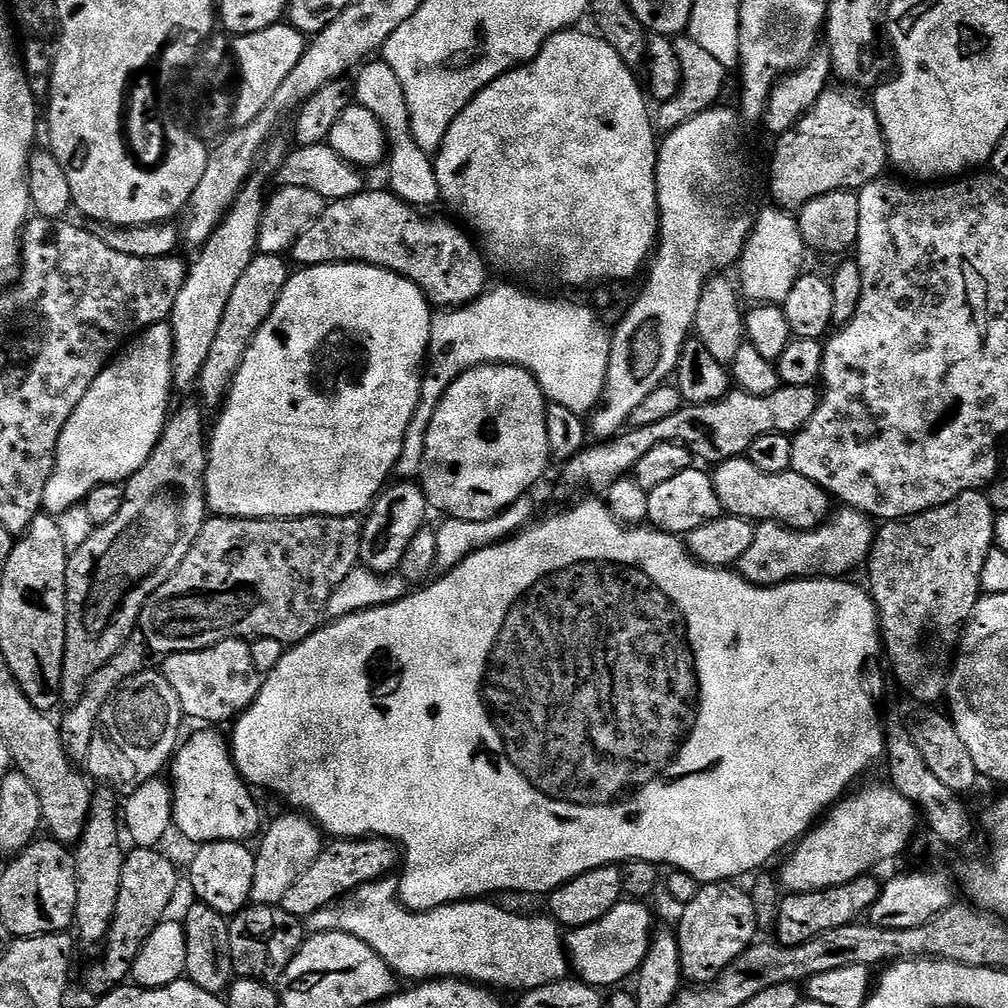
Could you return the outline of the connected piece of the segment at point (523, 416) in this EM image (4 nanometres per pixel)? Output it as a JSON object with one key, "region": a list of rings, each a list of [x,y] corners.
{"region":[[[479,364],[477,368],[470,368],[463,372],[457,380],[448,387],[446,394],[440,399],[440,405],[434,410],[434,418],[430,418],[430,430],[426,434],[426,450],[424,461],[420,467],[419,483],[424,490],[424,496],[429,505],[440,512],[445,512],[445,517],[453,520],[469,520],[470,522],[482,522],[494,518],[504,508],[509,508],[522,494],[526,494],[542,478],[544,472],[549,471],[550,457],[548,455],[548,443],[546,442],[546,410],[548,404],[543,390],[538,382],[525,368],[519,364]]]}

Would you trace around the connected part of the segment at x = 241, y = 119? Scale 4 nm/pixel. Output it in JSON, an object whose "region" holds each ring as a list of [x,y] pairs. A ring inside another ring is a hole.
{"region":[[[287,22],[270,26],[266,30],[258,30],[258,34],[238,36],[231,41],[230,48],[234,53],[234,62],[240,67],[240,89],[234,92],[231,123],[237,128],[250,126],[266,106],[270,106],[270,98],[274,98],[278,86],[286,82],[290,70],[298,66],[306,47],[303,32]]]}

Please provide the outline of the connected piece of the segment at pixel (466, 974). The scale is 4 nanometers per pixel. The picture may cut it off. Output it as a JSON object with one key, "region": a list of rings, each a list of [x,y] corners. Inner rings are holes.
{"region":[[[385,878],[382,880],[375,880],[373,884],[367,884],[361,888],[357,888],[354,895],[351,897],[352,905],[344,912],[344,924],[340,924],[339,907],[333,906],[331,908],[323,908],[318,910],[314,915],[307,917],[306,928],[309,933],[314,932],[338,932],[346,931],[354,938],[358,938],[362,942],[366,942],[366,946],[370,946],[370,950],[374,950],[387,964],[389,964],[396,973],[397,977],[404,976],[408,982],[427,982],[430,980],[438,980],[441,978],[451,978],[453,980],[462,980],[487,986],[492,990],[501,990],[500,988],[509,988],[515,994],[523,994],[525,992],[533,992],[536,988],[542,988],[547,984],[557,984],[559,980],[567,980],[570,976],[570,963],[567,951],[565,949],[565,937],[562,935],[561,925],[557,924],[555,920],[544,916],[519,916],[516,912],[507,912],[504,908],[499,908],[498,905],[492,904],[496,902],[489,902],[487,899],[481,898],[479,900],[469,900],[458,904],[443,904],[440,908],[435,908],[429,912],[411,912],[410,909],[404,907],[398,899],[398,884],[395,879]]]}

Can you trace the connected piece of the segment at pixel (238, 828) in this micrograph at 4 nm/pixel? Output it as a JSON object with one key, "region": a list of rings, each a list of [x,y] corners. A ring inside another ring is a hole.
{"region":[[[200,731],[204,732],[194,733],[177,747],[170,764],[175,831],[180,831],[192,846],[223,840],[251,841],[251,836],[255,837],[261,831],[260,808],[252,797],[253,789],[244,783],[240,771],[236,769],[229,741],[216,733],[219,731]]]}

